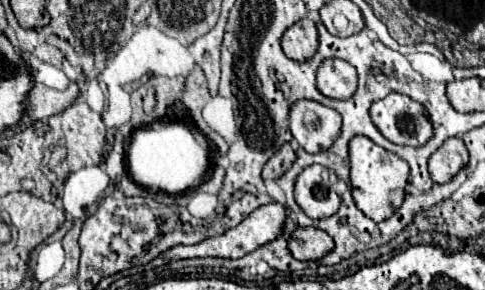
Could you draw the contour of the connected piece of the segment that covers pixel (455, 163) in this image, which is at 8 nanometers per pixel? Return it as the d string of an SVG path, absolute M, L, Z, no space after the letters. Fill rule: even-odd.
M451 137L429 157L429 173L435 183L447 183L461 167L467 165L467 147L461 139Z

